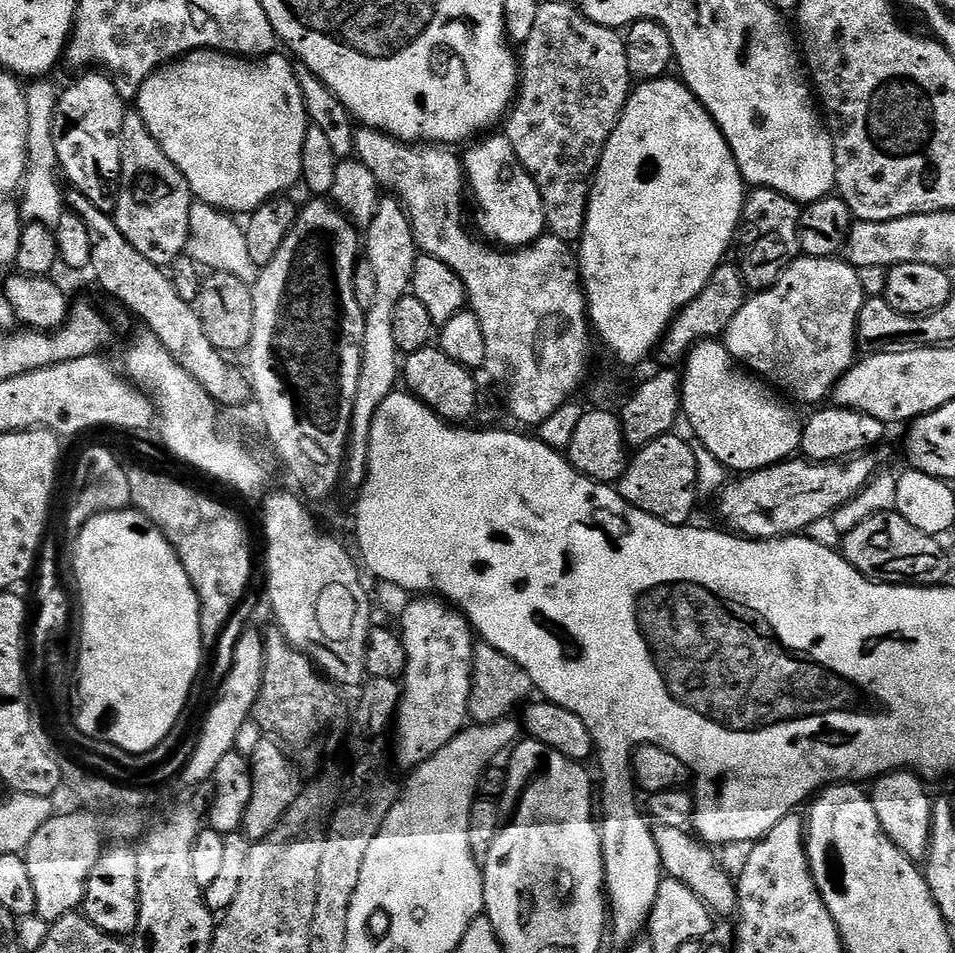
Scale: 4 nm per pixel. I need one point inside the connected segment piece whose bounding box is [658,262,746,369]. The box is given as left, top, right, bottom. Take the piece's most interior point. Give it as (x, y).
(707, 317)

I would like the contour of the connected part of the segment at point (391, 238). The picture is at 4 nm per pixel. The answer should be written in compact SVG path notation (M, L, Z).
M381 195L378 210L374 214L370 226L366 229L366 239L363 241L362 248L366 253L367 260L370 262L370 267L374 269L375 293L374 302L370 302L370 306L364 314L362 362L358 370L358 394L354 394L354 414L350 414L348 449L344 455L342 480L345 485L349 484L353 490L359 489L363 485L365 476L368 475L370 430L374 430L374 418L376 417L378 406L382 406L382 402L386 402L386 398L391 392L397 391L398 385L402 380L402 353L398 350L398 346L394 346L394 306L398 306L398 302L402 302L402 298L409 295L418 249L414 242L410 218L406 214L404 203L395 195Z

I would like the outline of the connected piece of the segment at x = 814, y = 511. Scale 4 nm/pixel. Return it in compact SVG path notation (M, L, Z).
M857 454L839 462L817 462L807 458L789 458L782 464L772 464L768 468L760 468L757 472L737 475L736 480L729 479L725 483L716 508L720 511L720 520L725 529L735 535L749 540L778 540L785 536L803 533L804 528L816 524L819 520L827 521L832 513L837 512L846 502L853 500L858 490L865 488L878 471L876 460L872 454Z

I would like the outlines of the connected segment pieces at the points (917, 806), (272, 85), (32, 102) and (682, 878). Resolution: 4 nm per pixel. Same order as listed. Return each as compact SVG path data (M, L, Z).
M911 770L886 772L871 785L870 795L874 814L878 814L878 822L882 822L882 830L906 854L906 858L917 862L928 859L930 850L930 826L932 825L932 801L924 789L925 781Z
M199 48L196 52L188 52L182 57L169 60L167 64L161 64L155 72L144 79L144 85L138 90L138 95L134 101L135 107L149 128L149 134L156 139L158 146L165 152L166 158L184 175L184 179L189 183L189 189L197 201L219 208L221 212L249 214L273 197L287 193L287 188L294 187L301 179L302 146L310 127L310 121L306 114L306 106L302 102L302 90L298 86L298 78L296 77L297 69L292 68L293 61L287 55L284 55L285 57L280 55L245 58L226 52L216 52L212 48Z
M40 78L31 81L25 87L26 108L29 111L29 133L27 134L27 152L28 164L27 174L24 177L22 185L22 198L20 197L21 216L25 221L42 223L48 227L54 228L66 210L66 198L64 190L60 188L59 164L57 162L57 151L54 150L53 144L53 118L54 110L57 106L57 98L59 96L57 88L55 89L47 79Z
M678 826L653 827L652 840L660 851L660 864L665 868L671 879L686 885L696 895L696 899L706 902L706 906L717 916L735 917L738 912L738 894L736 893L736 880L720 865L713 849L697 838L689 829Z

